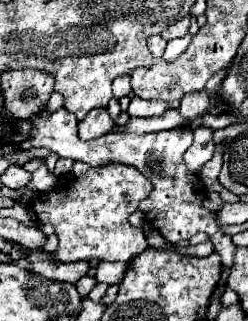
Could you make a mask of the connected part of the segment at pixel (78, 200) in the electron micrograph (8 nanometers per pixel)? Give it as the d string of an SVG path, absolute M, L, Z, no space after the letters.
M75 161L73 169L65 177L59 177L57 185L51 191L37 193L37 197L33 197L29 207L35 213L37 221L41 219L41 223L51 223L55 227L59 245L53 253L53 259L57 263L75 263L75 261L93 261L93 259L97 259L97 261L125 261L127 263L133 257L137 257L141 251L145 251L145 247L147 247L143 231L133 229L127 219L133 211L137 211L139 203L145 197L149 197L151 191L153 191L153 183L145 175L141 175L141 171L137 171L135 167L119 165L119 163L91 167L91 165Z

